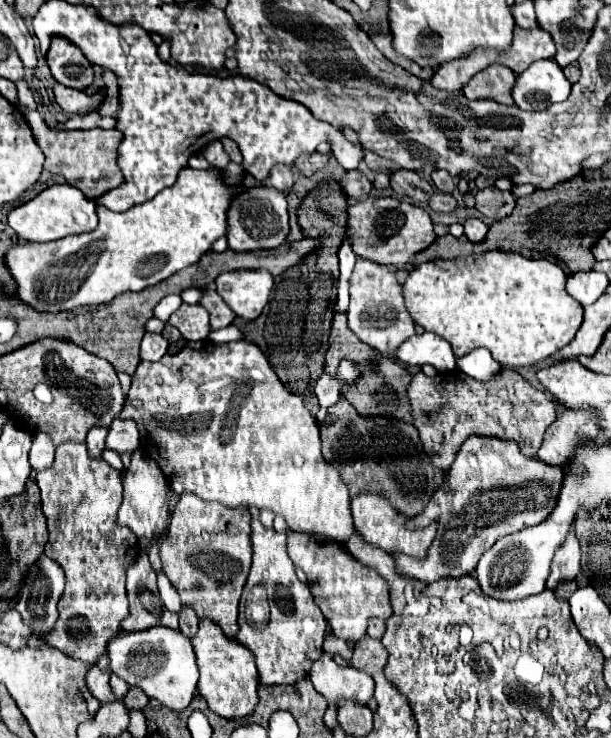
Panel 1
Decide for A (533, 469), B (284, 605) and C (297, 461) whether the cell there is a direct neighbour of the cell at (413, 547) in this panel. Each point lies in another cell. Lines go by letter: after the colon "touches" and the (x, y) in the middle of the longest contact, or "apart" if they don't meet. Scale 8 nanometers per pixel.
A: touches (429, 546)
B: apart
C: touches (351, 514)

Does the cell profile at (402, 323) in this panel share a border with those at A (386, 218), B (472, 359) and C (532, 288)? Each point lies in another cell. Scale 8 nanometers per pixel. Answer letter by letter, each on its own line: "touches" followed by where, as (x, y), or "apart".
A: touches (376, 262)
B: apart
C: touches (406, 306)

